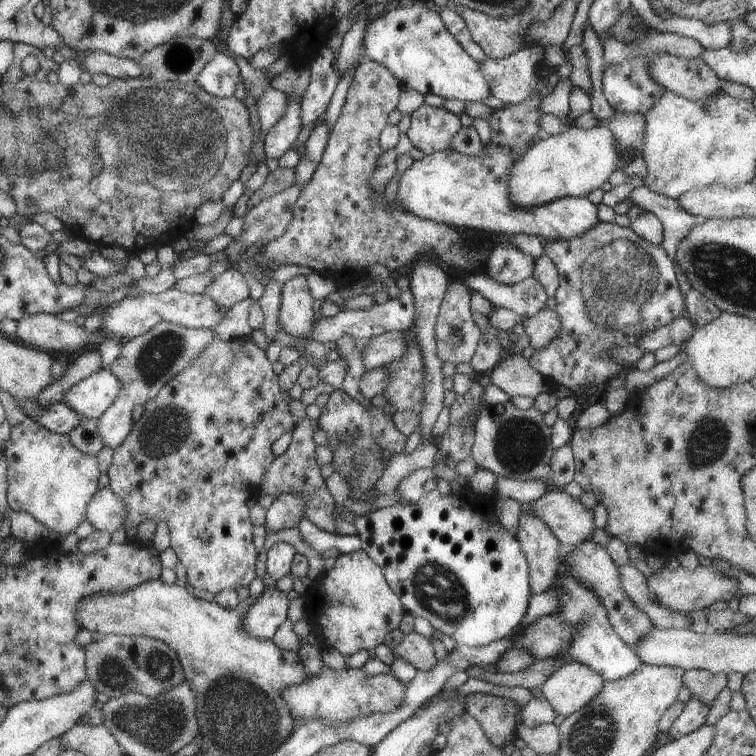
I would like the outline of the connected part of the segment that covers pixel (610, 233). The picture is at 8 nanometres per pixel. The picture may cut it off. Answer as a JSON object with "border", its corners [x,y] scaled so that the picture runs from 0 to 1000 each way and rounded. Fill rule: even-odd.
{"border":[[[792,294],[772,312],[757,317],[726,317],[721,339],[733,347],[739,364],[733,394],[743,437],[725,458],[708,462],[698,479],[716,496],[722,511],[733,517],[738,511],[746,511],[757,524],[765,525],[775,513],[802,513],[802,503],[817,492],[817,476],[810,474],[807,463],[841,456],[852,442],[884,431],[905,410],[905,392],[897,381],[898,361],[892,360],[892,347],[884,340],[884,333],[876,325],[847,315],[833,300]]]}

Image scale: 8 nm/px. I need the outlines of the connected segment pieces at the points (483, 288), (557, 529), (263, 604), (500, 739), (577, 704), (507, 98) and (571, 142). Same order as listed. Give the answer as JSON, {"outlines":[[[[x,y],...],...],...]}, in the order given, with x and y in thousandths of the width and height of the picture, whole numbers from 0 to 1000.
{"outlines":[[[[638,362],[614,365],[615,377],[646,394],[657,409],[671,407],[688,418],[706,418],[724,403],[720,378],[705,366],[680,377],[664,377]]],[[[729,644],[714,659],[698,665],[694,673],[717,687],[738,709],[739,717],[749,722],[765,724],[767,717],[779,716],[780,706],[787,700],[784,675],[774,672],[765,660],[751,656],[749,651],[743,651],[741,647]]],[[[352,776],[347,790],[333,802],[327,815],[327,836],[339,844],[358,847],[380,820],[382,794],[368,778]]],[[[626,917],[619,918],[614,929],[618,931],[615,942],[634,952],[651,983],[667,989],[679,980],[677,971],[685,955],[685,934],[679,926]]],[[[747,877],[716,907],[718,922],[737,946],[751,948],[798,914],[802,899],[771,877]]],[[[712,58],[694,61],[669,77],[643,75],[635,81],[639,97],[643,99],[644,108],[648,111],[649,126],[667,136],[689,136],[701,126],[710,124],[720,130],[730,123],[737,111],[734,98],[726,98],[724,102],[714,102],[708,97],[708,87],[718,79],[720,63]]],[[[759,164],[745,176],[718,181],[698,196],[675,226],[676,267],[688,278],[725,271],[745,261],[776,261],[783,251],[799,249],[804,233],[815,225],[817,204],[812,176],[802,164],[771,171]]]]}

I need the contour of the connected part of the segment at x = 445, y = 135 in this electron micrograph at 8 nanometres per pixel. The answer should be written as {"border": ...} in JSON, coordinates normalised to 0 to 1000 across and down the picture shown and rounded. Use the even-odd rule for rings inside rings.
{"border":[[[563,138],[554,140],[544,148],[544,167],[538,173],[538,180],[545,192],[557,198],[562,205],[577,202],[578,200],[593,198],[601,201],[595,194],[598,181],[611,169],[610,156],[591,147],[587,142],[570,142]]]}

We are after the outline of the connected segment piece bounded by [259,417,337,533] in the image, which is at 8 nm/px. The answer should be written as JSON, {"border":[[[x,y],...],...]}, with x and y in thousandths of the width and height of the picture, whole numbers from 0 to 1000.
{"border":[[[403,552],[393,558],[392,569],[386,573],[386,585],[376,601],[360,611],[353,627],[343,643],[343,655],[354,655],[365,661],[373,653],[399,653],[406,661],[402,685],[410,688],[421,698],[442,705],[444,701],[444,667],[434,649],[430,634],[425,630],[425,616],[418,608],[418,587],[414,582],[415,569],[422,563],[419,556]]]}

